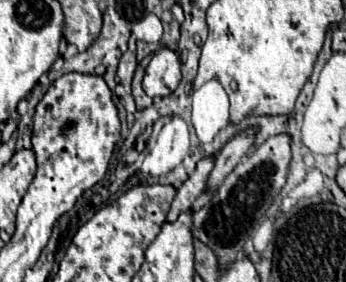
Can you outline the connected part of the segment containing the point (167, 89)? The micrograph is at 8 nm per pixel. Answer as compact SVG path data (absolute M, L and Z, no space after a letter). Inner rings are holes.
M162 48L158 50L144 74L144 92L150 98L156 96L168 96L176 90L180 82L180 60L176 56L176 52L172 52L170 48Z

